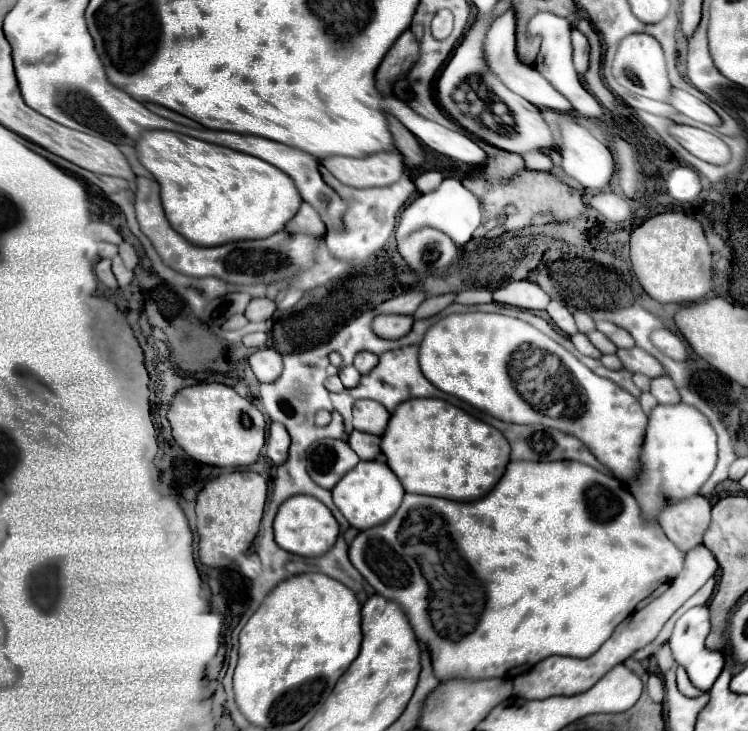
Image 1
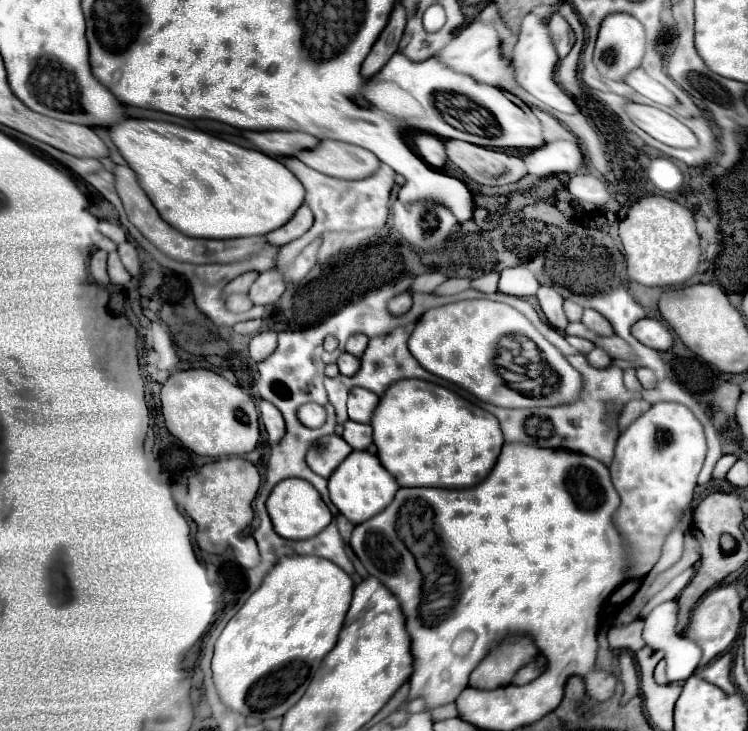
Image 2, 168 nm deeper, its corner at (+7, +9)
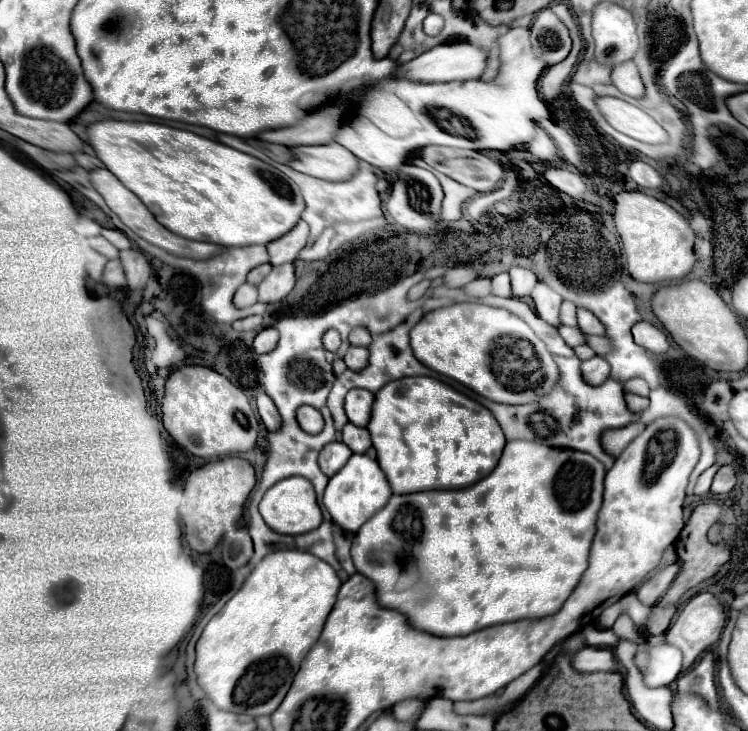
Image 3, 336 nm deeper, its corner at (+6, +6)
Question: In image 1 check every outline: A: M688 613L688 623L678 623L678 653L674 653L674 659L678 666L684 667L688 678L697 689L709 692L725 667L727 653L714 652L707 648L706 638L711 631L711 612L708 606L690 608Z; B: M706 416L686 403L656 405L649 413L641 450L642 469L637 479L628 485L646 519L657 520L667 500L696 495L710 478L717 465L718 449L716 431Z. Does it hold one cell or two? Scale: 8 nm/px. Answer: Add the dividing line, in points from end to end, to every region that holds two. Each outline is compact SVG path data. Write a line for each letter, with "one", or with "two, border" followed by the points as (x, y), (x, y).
A: one
B: one

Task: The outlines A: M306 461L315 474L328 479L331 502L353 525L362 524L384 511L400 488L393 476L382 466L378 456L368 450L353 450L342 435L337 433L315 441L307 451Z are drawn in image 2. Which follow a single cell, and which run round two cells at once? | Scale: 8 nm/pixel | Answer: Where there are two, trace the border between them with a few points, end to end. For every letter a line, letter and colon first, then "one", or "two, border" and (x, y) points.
A: two, border (352, 449), (328, 476), (328, 479)

